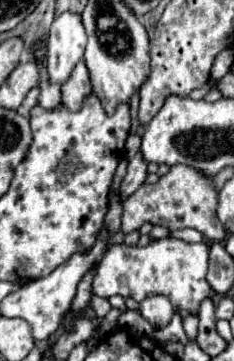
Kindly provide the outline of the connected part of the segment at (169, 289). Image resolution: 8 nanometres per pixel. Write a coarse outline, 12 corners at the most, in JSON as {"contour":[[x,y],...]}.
{"contour":[[174,237],[112,245],[98,297],[162,293],[182,317],[214,291],[208,245]]}

